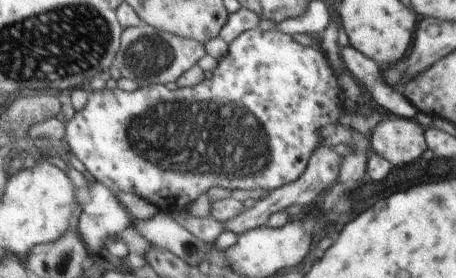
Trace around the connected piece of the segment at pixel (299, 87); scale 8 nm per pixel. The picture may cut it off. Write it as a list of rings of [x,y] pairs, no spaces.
[[[254,28],[251,30],[246,30],[244,33],[240,33],[238,37],[236,37],[236,42],[233,46],[231,46],[229,52],[226,54],[226,57],[223,57],[220,60],[218,66],[212,71],[212,77],[210,79],[206,78],[202,80],[198,85],[192,87],[185,88],[177,88],[177,89],[168,89],[165,85],[156,85],[154,87],[144,87],[144,89],[135,89],[130,93],[130,91],[122,91],[122,89],[102,89],[102,91],[88,91],[88,102],[82,111],[75,114],[74,118],[69,121],[69,124],[66,128],[65,139],[67,140],[69,146],[73,150],[73,153],[79,158],[81,162],[85,165],[86,169],[101,184],[108,186],[108,189],[112,190],[112,193],[134,193],[134,195],[138,195],[138,197],[142,197],[142,199],[148,200],[157,206],[160,211],[170,211],[170,213],[176,213],[178,211],[186,210],[190,203],[196,201],[198,197],[207,192],[210,188],[215,187],[223,187],[224,189],[228,189],[228,191],[234,190],[256,190],[259,188],[266,189],[268,191],[274,191],[275,189],[280,189],[280,187],[284,187],[289,183],[295,182],[298,177],[304,173],[304,169],[306,169],[306,165],[308,165],[308,159],[310,159],[310,155],[314,153],[314,149],[318,147],[318,143],[322,144],[322,137],[320,137],[320,129],[322,127],[328,127],[328,125],[338,125],[340,122],[338,121],[338,115],[342,114],[342,91],[338,89],[338,83],[336,83],[336,77],[332,75],[332,71],[330,71],[330,67],[328,67],[328,61],[326,61],[326,57],[322,55],[322,51],[317,48],[313,48],[312,46],[302,45],[297,43],[292,39],[291,34],[280,33],[280,31],[267,30],[262,31],[262,29]]]

